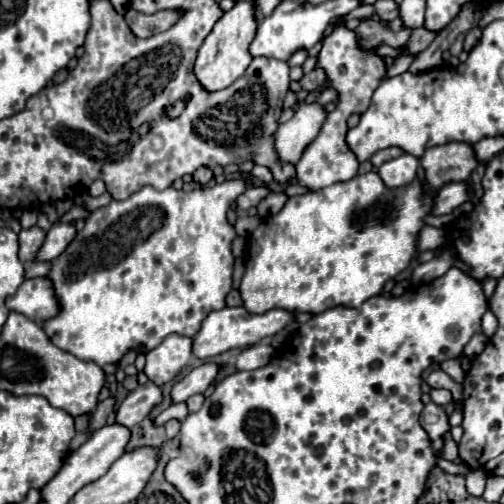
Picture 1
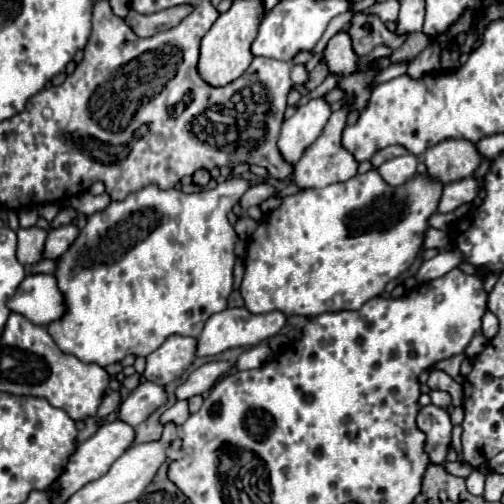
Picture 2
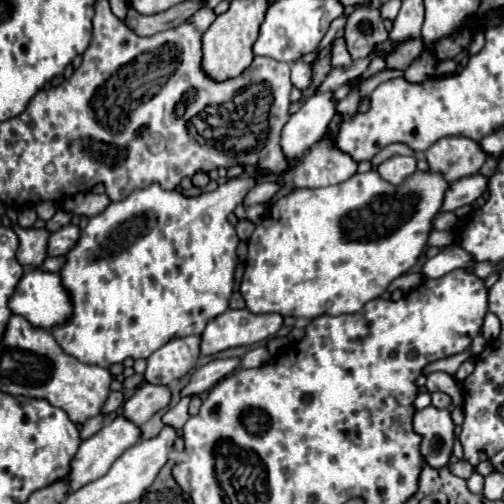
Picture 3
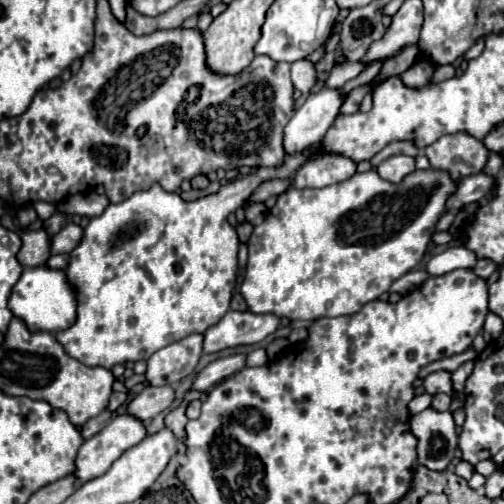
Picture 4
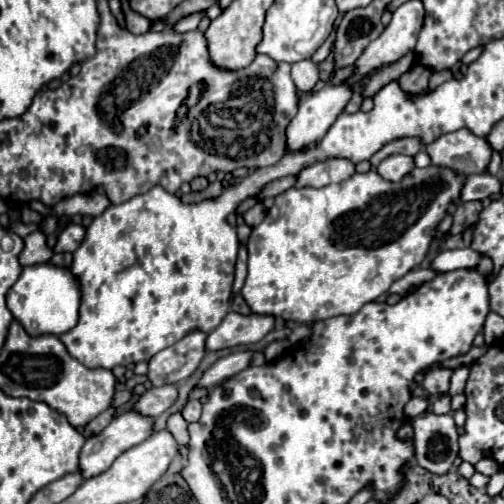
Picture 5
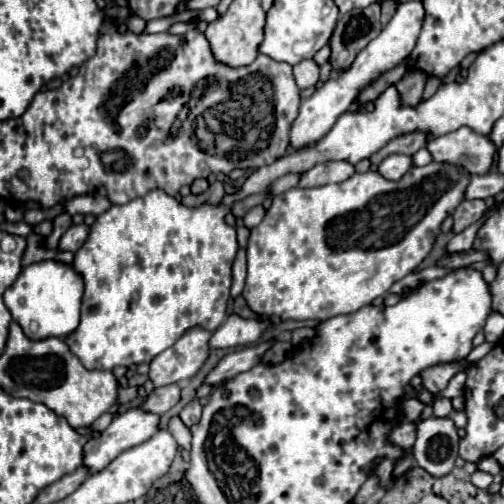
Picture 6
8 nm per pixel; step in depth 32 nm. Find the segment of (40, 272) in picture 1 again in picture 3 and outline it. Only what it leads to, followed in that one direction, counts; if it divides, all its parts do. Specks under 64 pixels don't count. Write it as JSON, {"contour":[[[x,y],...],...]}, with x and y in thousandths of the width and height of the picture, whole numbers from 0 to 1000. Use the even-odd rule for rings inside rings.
{"contour":[[[127,508],[93,510],[77,530],[79,536],[91,540],[115,540],[127,524]]]}

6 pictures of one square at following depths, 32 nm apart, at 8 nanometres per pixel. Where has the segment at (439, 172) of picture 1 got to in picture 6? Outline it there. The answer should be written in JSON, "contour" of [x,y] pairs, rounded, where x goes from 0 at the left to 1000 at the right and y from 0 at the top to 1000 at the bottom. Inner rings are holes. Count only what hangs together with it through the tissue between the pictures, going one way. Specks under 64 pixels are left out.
{"contour":[[[925,250],[861,274],[845,294],[861,321],[909,329],[929,345],[964,345],[984,302],[984,290],[968,278],[968,270],[952,270]]]}

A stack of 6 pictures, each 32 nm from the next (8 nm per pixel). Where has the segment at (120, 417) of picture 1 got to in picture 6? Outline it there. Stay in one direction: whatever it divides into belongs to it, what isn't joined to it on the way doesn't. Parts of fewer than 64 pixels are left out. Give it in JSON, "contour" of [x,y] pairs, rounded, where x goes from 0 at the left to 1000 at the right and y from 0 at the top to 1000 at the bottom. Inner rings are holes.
{"contour":[[[333,762],[333,766],[306,770],[298,782],[290,782],[290,790],[282,794],[282,802],[274,810],[286,817],[302,817],[302,821],[325,821],[353,794],[357,794],[357,766]]]}

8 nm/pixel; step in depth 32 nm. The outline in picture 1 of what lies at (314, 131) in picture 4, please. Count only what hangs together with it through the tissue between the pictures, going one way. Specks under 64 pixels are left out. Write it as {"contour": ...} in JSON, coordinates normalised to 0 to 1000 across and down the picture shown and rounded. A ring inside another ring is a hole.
{"contour":[[[599,206],[583,230],[544,262],[544,294],[556,321],[587,325],[603,294],[631,270],[647,222],[635,206]]]}

